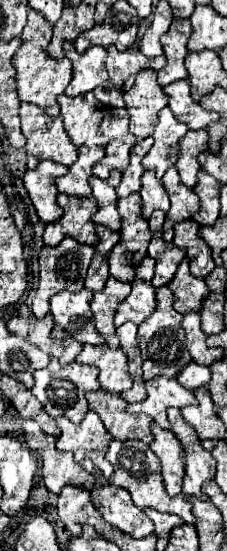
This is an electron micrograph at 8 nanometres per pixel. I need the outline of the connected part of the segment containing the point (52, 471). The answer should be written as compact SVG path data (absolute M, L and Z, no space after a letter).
M24 421L22 425L26 445L38 455L42 461L40 477L44 479L44 485L52 493L60 493L64 485L76 485L76 487L94 487L94 475L84 471L72 457L72 453L58 451L56 439L46 435L36 421Z

